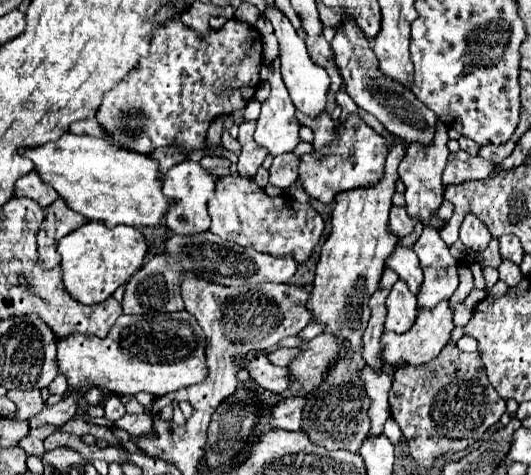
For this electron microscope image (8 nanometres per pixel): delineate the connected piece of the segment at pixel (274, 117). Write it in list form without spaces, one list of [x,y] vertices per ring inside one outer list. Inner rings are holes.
[[[279,57],[273,63],[272,72],[263,72],[266,81],[271,83],[271,95],[261,105],[261,115],[257,119],[255,141],[269,149],[271,155],[289,153],[299,143],[299,121],[295,119],[295,107],[283,85]]]

